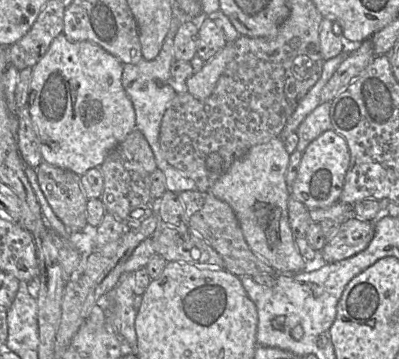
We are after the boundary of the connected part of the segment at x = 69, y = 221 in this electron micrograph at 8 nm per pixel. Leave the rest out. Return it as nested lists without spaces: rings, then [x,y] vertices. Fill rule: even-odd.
[[[46,162],[37,166],[36,173],[40,188],[56,216],[72,233],[82,232],[88,224],[86,216],[88,198],[82,188],[81,176]]]

